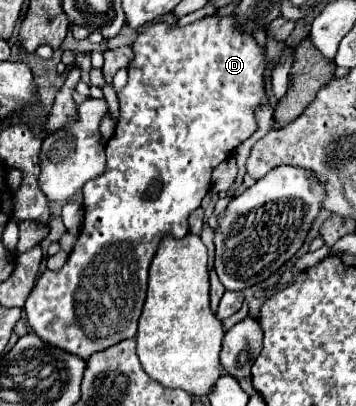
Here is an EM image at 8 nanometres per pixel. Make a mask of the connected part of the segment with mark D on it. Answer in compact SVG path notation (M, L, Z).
M208 16L208 18L202 18L186 28L178 28L178 26L170 26L166 22L158 22L158 24L152 24L148 28L144 28L136 42L132 44L132 50L134 50L134 60L128 68L128 82L126 86L118 92L118 102L120 102L120 120L116 124L116 130L114 130L114 136L108 140L106 144L106 172L94 180L90 180L82 192L84 192L84 224L82 224L82 230L80 230L80 236L78 236L78 242L76 242L76 248L70 252L66 264L52 272L52 270L46 270L34 290L30 292L26 304L24 304L24 310L26 310L26 318L28 318L28 324L30 328L34 330L34 334L44 340L46 344L50 346L56 346L64 352L70 352L70 354L76 354L78 358L82 360L88 360L94 352L100 352L104 348L110 348L122 340L128 340L128 338L134 338L136 336L136 328L138 328L138 318L142 314L142 306L144 306L144 298L146 298L146 288L148 288L148 268L150 268L150 262L160 246L160 240L164 236L174 236L174 238L184 238L188 234L188 216L200 208L204 196L210 192L212 188L212 170L224 162L232 150L244 142L254 130L256 130L256 116L254 116L254 110L256 106L260 106L264 102L264 88L262 88L262 70L264 70L264 60L262 60L262 54L260 54L260 48L256 44L256 40L248 34L242 34L240 28L236 28L232 16Z

